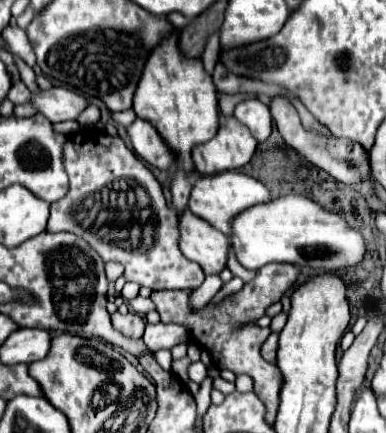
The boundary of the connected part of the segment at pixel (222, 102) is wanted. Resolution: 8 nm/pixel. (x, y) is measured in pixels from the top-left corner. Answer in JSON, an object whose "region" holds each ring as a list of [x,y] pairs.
{"region":[[[221,94],[221,96],[219,96],[219,110],[221,110],[221,114],[223,114],[223,116],[231,116],[235,104],[237,104],[241,98],[245,98],[245,96],[243,96],[243,94],[235,94],[235,96],[225,96],[225,94]]]}

